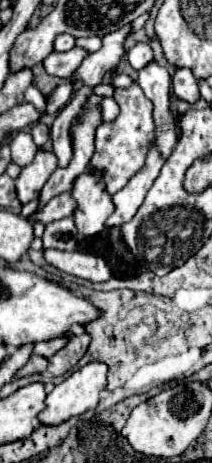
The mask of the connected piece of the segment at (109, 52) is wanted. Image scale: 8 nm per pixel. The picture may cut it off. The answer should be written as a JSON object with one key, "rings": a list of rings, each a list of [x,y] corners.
{"rings":[[[125,25],[103,37],[103,47],[95,53],[89,53],[77,69],[77,77],[83,81],[83,87],[77,93],[91,93],[91,87],[103,81],[103,75],[119,65],[125,55],[125,41],[129,37],[131,25]]]}

